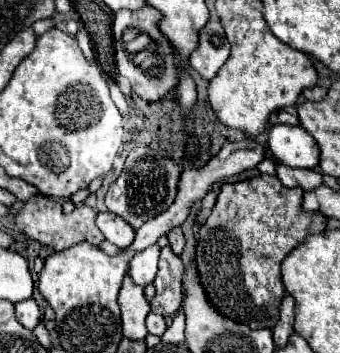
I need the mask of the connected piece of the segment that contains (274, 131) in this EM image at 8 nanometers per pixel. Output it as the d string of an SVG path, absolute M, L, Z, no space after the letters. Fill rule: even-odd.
M274 124L268 134L268 148L274 158L292 168L314 168L318 166L320 150L302 126Z

